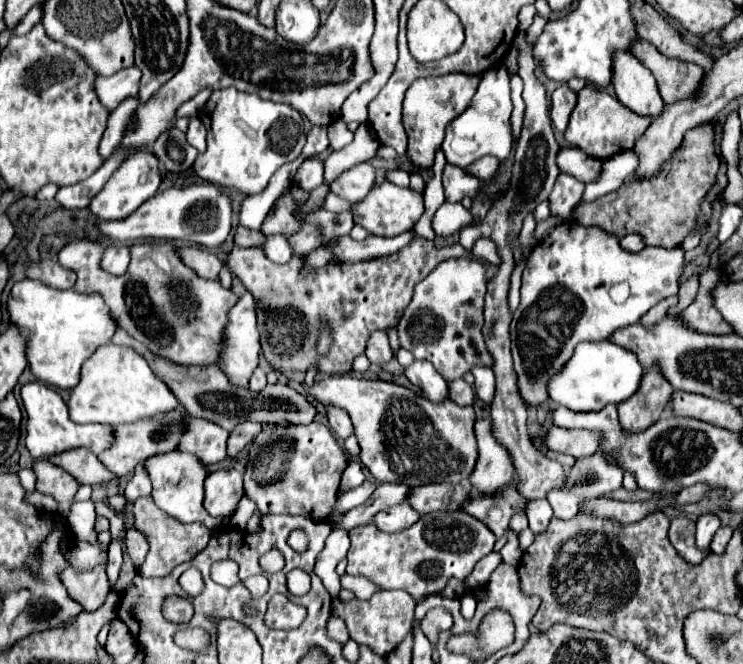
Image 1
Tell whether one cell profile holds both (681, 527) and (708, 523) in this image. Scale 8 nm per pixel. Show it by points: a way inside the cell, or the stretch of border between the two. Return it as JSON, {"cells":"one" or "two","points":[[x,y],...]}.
{"cells":"two","points":[[695,520],[696,546],[703,553],[705,553],[706,556]]}

